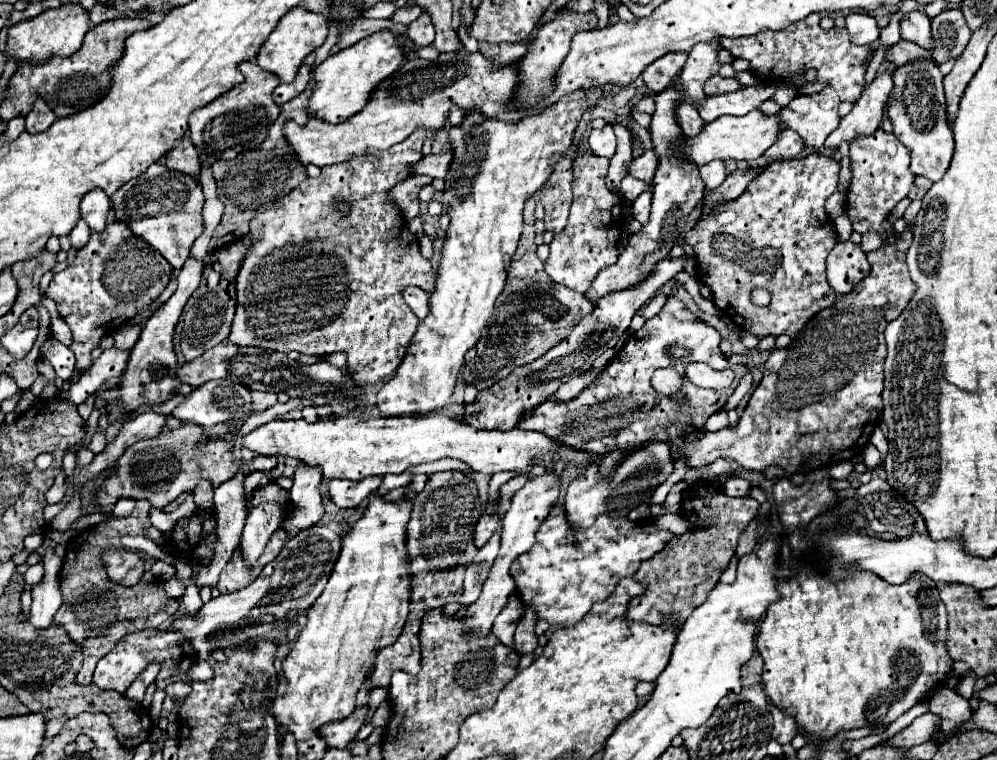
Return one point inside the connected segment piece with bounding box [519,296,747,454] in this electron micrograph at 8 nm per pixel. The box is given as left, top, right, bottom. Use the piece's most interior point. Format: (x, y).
(622, 410)

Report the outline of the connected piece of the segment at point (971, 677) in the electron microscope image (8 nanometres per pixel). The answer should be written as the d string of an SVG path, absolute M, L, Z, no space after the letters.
M972 672L963 675L959 681L957 692L967 700L971 699L974 692L975 680L976 677Z

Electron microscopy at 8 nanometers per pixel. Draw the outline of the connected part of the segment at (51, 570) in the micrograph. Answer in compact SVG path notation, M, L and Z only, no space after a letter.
M49 546L41 560L43 560L41 564L45 566L45 574L43 574L41 582L37 582L31 588L33 604L31 604L31 616L29 616L29 622L37 630L47 628L53 622L55 612L61 608L59 572L61 572L61 566L63 566L63 556L59 556L55 552L55 548Z

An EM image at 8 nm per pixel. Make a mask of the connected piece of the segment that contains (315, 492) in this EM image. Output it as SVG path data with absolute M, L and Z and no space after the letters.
M297 464L293 474L293 486L289 490L289 498L295 504L295 512L287 516L283 522L285 530L293 536L303 528L317 524L323 516L321 504L321 468L311 468L309 464Z

